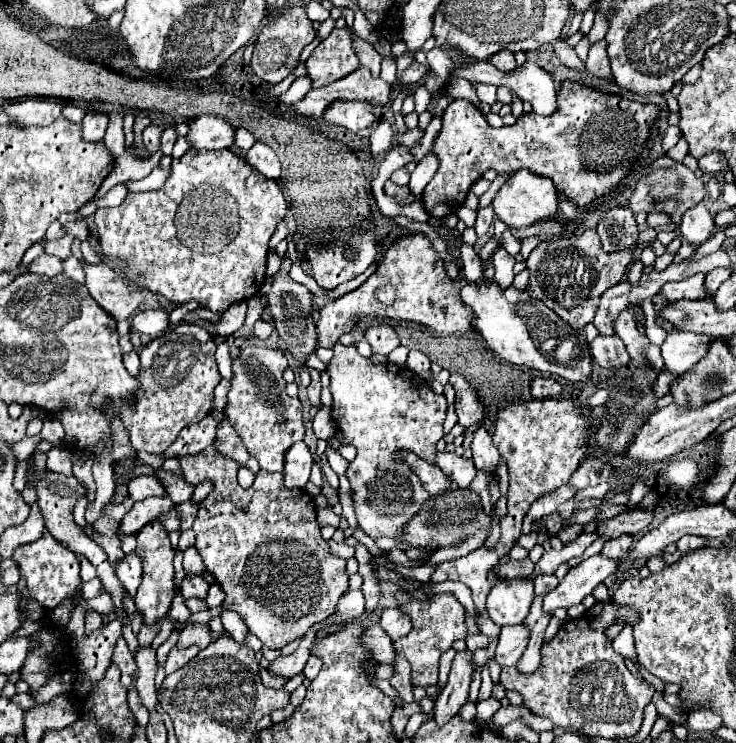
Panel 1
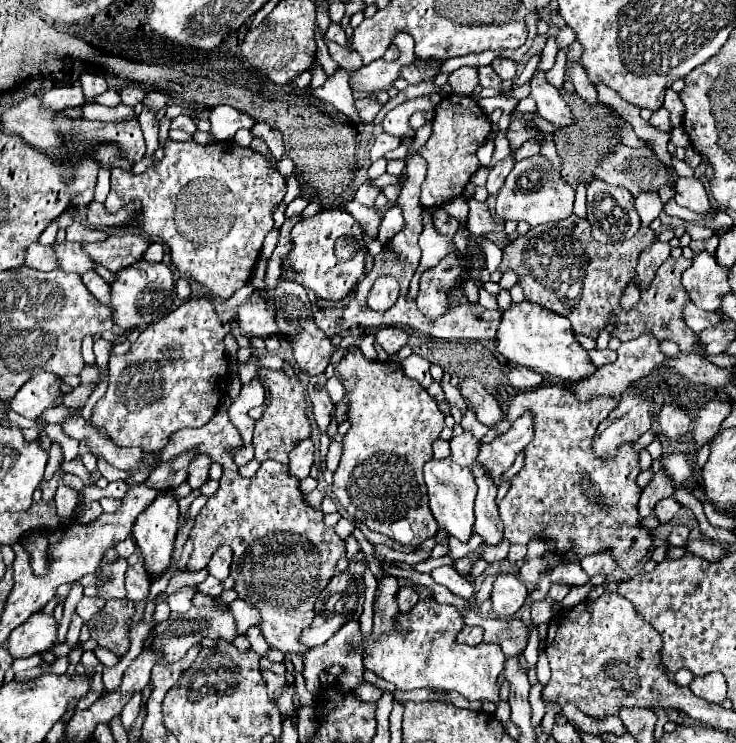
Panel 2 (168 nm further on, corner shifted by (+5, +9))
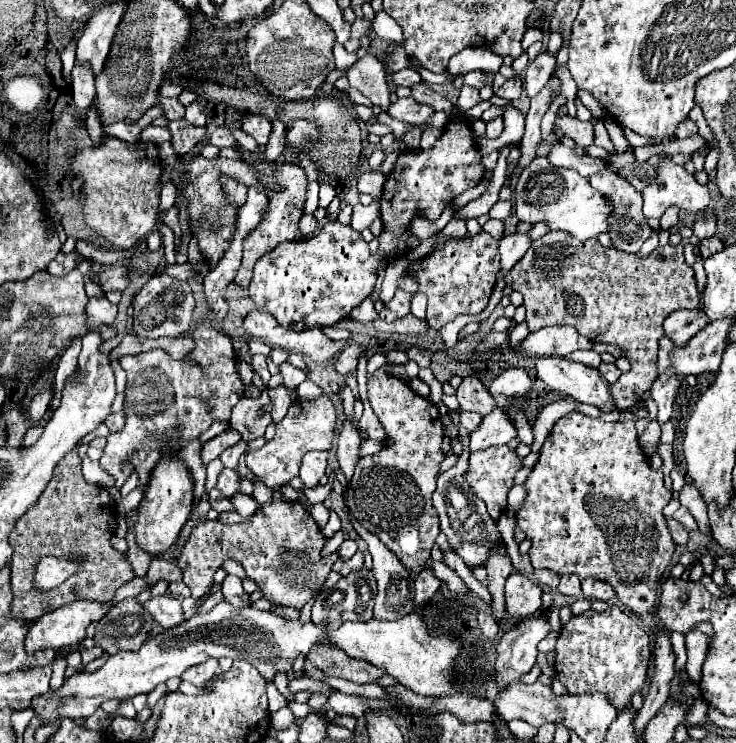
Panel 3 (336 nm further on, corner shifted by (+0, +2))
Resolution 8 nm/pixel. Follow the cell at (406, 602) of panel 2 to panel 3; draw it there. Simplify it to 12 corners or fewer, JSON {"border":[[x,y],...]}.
{"border":[[430,568],[416,576],[416,606],[426,606],[440,580]]}

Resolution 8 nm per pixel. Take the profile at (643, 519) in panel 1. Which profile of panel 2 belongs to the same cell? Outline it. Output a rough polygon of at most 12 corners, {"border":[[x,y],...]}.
{"border":[[661,499],[655,513],[661,523],[669,523],[681,509],[675,499]]}

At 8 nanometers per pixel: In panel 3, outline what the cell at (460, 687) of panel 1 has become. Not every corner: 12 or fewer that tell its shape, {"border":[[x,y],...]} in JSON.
{"border":[[478,614],[478,628],[488,640],[498,634],[498,624],[488,614]]}

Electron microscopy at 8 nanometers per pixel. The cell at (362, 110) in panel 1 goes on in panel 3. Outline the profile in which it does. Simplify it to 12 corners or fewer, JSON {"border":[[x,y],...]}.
{"border":[[402,98],[388,116],[408,124],[428,124],[434,108]]}

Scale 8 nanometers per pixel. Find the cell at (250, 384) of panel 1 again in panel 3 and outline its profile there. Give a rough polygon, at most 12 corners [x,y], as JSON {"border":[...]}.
{"border":[[328,396],[292,402],[246,466],[268,486],[298,476],[302,456],[334,444]]}

